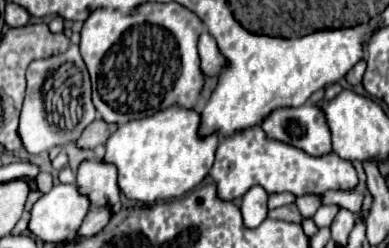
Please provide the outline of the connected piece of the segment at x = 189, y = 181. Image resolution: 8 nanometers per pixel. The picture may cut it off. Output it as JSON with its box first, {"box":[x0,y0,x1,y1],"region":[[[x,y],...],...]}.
{"box":[102,106,218,204],"region":[[[174,106],[160,110],[154,116],[118,126],[104,144],[106,154],[102,160],[116,166],[120,192],[130,200],[152,204],[156,200],[180,198],[194,190],[208,176],[218,146],[218,134],[200,140],[196,134],[198,126],[200,116],[194,110]]]}

